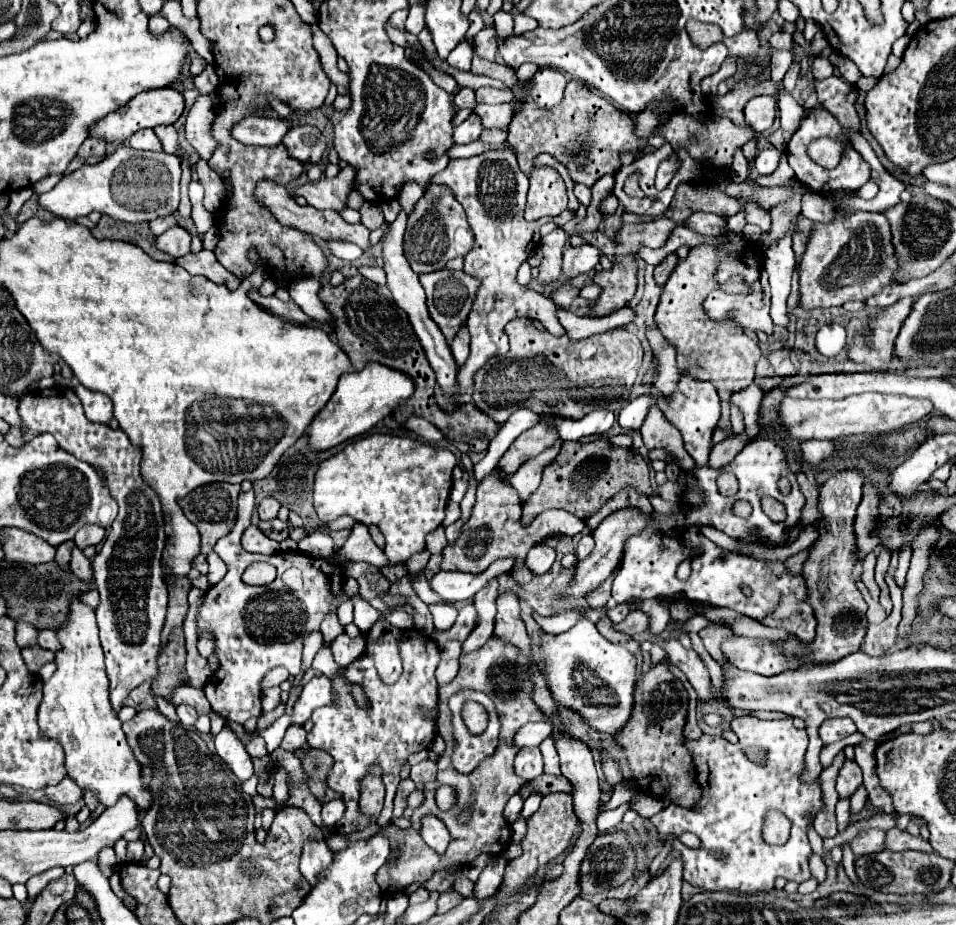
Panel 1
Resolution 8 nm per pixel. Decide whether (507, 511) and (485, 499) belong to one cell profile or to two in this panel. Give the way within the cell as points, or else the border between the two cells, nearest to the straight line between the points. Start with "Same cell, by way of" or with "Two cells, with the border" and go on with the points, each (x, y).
Same cell, by way of (502, 510)

